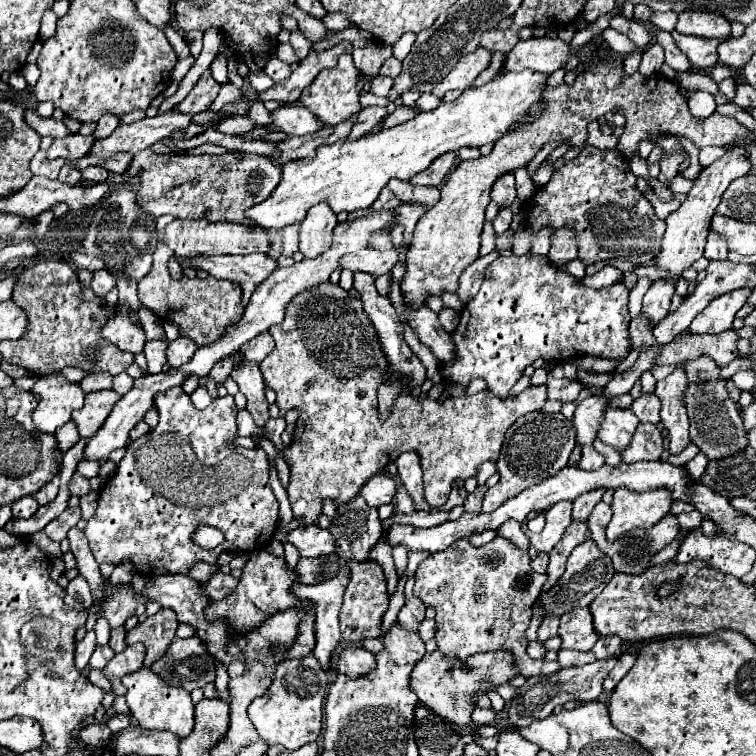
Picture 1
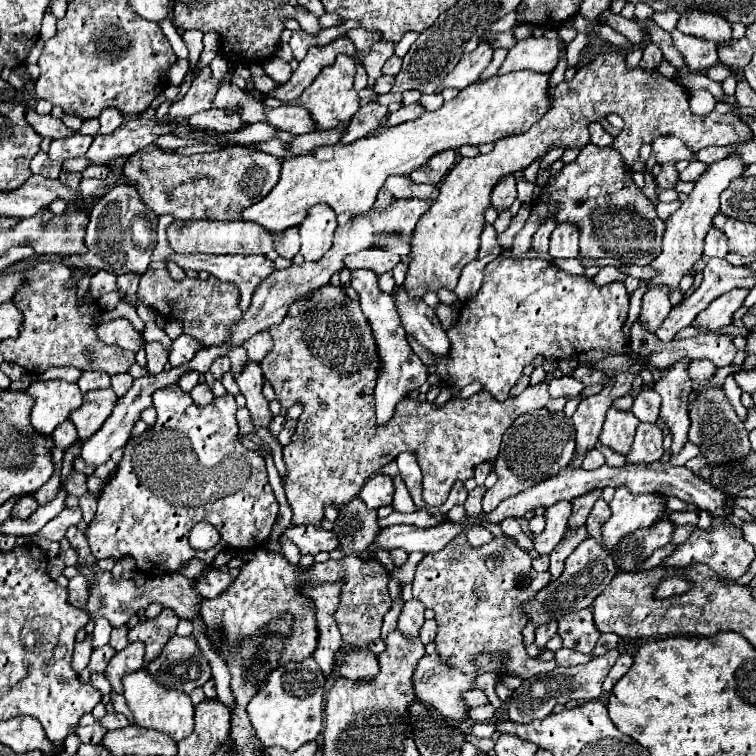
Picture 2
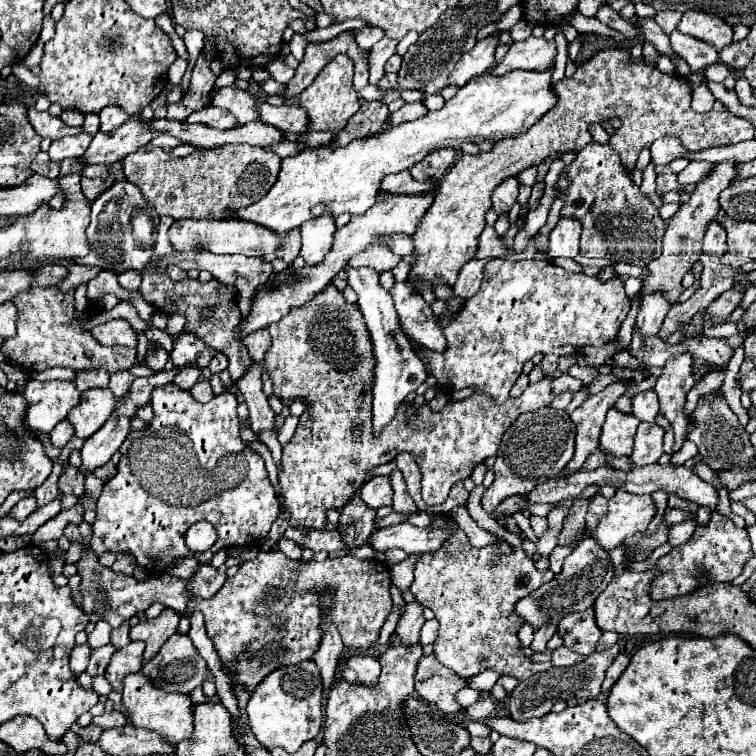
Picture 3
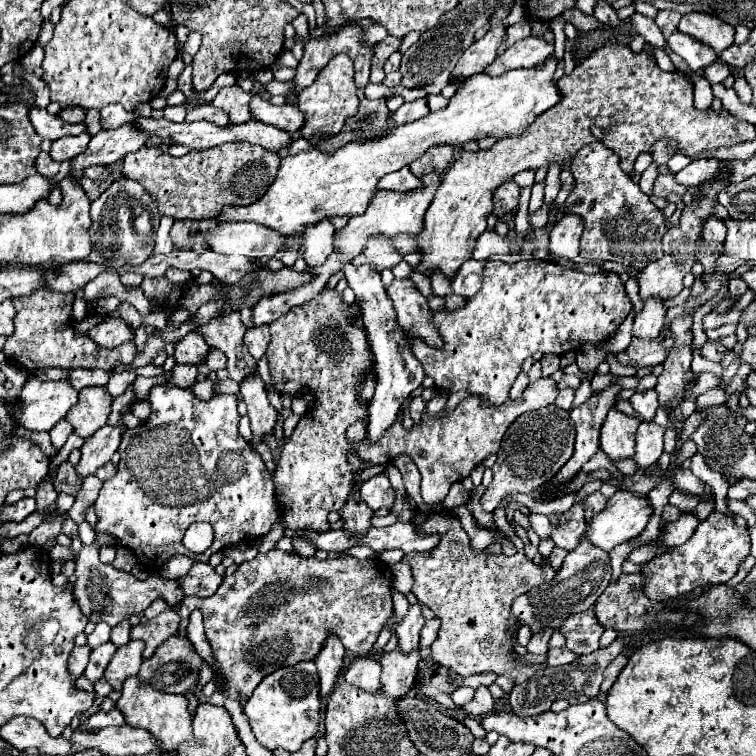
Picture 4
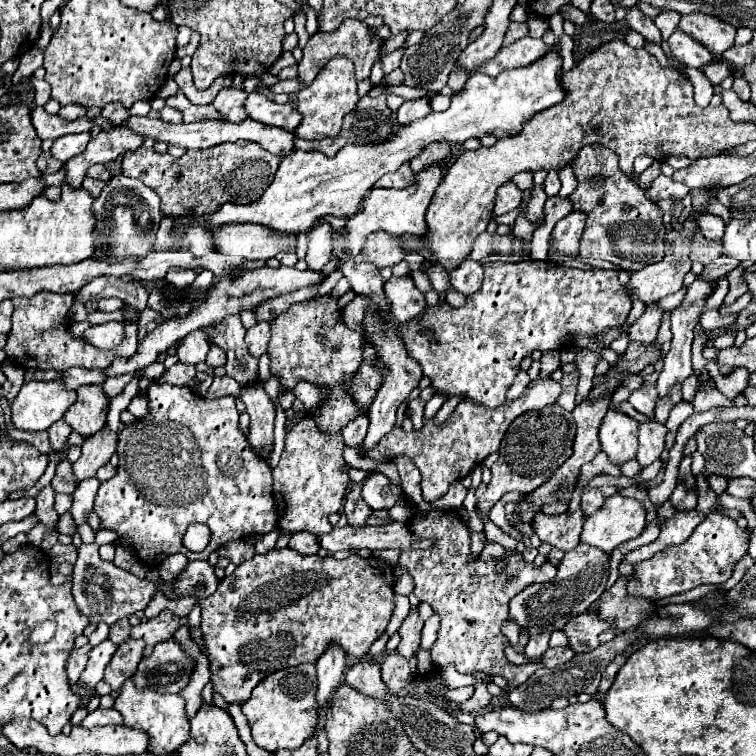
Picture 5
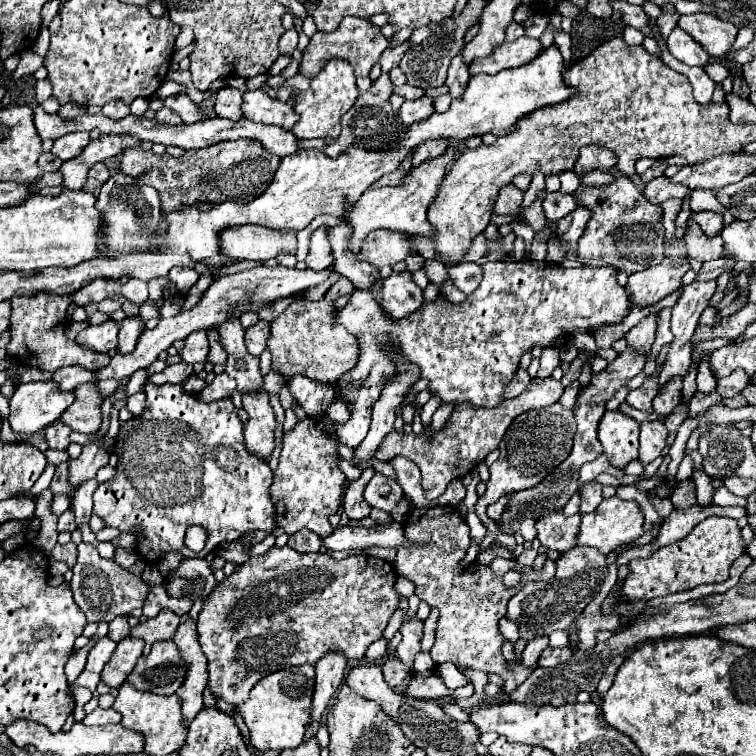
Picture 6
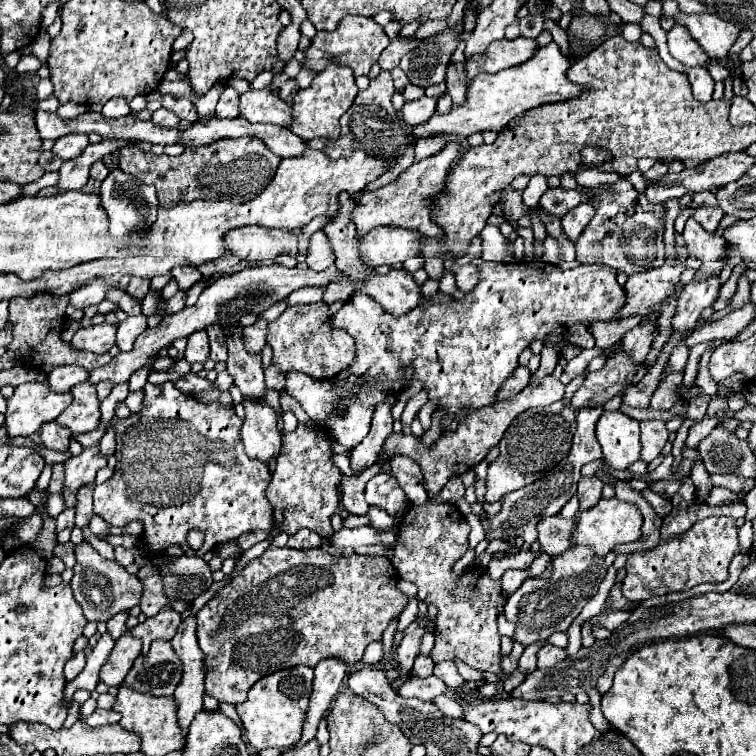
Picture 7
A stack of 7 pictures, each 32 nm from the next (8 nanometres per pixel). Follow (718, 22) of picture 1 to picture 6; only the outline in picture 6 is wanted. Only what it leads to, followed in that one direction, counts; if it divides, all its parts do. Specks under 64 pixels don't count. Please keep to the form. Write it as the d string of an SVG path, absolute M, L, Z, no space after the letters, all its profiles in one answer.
M690 14L680 16L678 26L700 42L712 58L722 58L734 44L738 28L720 20L714 14Z

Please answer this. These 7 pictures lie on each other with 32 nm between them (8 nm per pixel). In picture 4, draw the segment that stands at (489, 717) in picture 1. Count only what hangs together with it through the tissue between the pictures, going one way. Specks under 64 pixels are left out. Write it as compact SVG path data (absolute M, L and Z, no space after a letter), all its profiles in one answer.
M482 686L482 688L476 690L474 700L468 702L466 706L462 706L462 710L464 710L468 716L472 716L472 718L480 718L480 716L488 714L488 712L492 710L492 706L494 706L494 698L492 698L492 694L488 692L488 688Z

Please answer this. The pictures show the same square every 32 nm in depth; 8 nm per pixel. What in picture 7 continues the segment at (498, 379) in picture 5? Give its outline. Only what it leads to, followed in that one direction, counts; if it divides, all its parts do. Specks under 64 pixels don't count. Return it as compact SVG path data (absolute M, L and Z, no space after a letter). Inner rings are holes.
M482 262L480 264L480 282L478 286L464 296L464 300L456 302L448 294L438 292L434 298L420 300L420 306L412 312L396 318L388 314L376 300L368 294L356 290L352 300L348 300L332 318L334 326L344 328L348 334L354 334L356 340L356 360L354 364L340 372L332 380L314 380L300 372L290 372L286 376L286 390L294 396L306 414L320 426L336 436L338 444L346 448L358 446L368 430L374 414L374 406L386 398L386 390L396 384L402 376L404 366L416 366L414 380L424 380L424 390L430 400L438 402L438 408L446 410L442 418L442 430L454 430L454 416L462 410L476 410L482 406L490 406L496 402L496 394L502 384L514 374L518 368L518 356L526 350L534 340L544 342L558 328L566 330L572 324L590 326L592 322L618 320L616 312L624 306L624 288L616 282L616 270L608 266L578 266L572 270L560 270L558 266L546 262L520 262L520 264L504 264L504 262ZM332 408L344 408L346 416L338 418L332 414Z

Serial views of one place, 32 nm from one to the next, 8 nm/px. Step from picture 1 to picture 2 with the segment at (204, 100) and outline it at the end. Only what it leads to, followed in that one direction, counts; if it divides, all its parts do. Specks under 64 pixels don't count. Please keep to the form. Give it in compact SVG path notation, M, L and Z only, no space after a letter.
M202 68L194 84L188 90L188 94L180 102L172 104L170 114L172 116L192 116L200 110L208 110L212 106L216 92L218 92L218 82L212 78L210 68Z

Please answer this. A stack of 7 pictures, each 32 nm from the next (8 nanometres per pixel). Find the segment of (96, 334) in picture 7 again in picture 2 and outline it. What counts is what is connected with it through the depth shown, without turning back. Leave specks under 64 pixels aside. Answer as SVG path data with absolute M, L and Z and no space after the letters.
M116 318L106 324L100 324L96 332L102 342L116 344L116 346L120 346L124 350L132 350L132 352L138 352L140 346L144 344L142 332L138 332L126 318Z

